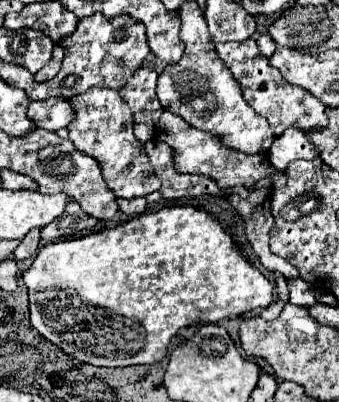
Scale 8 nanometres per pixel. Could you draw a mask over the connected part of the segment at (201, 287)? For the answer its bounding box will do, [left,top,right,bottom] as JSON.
[23,206,273,366]

